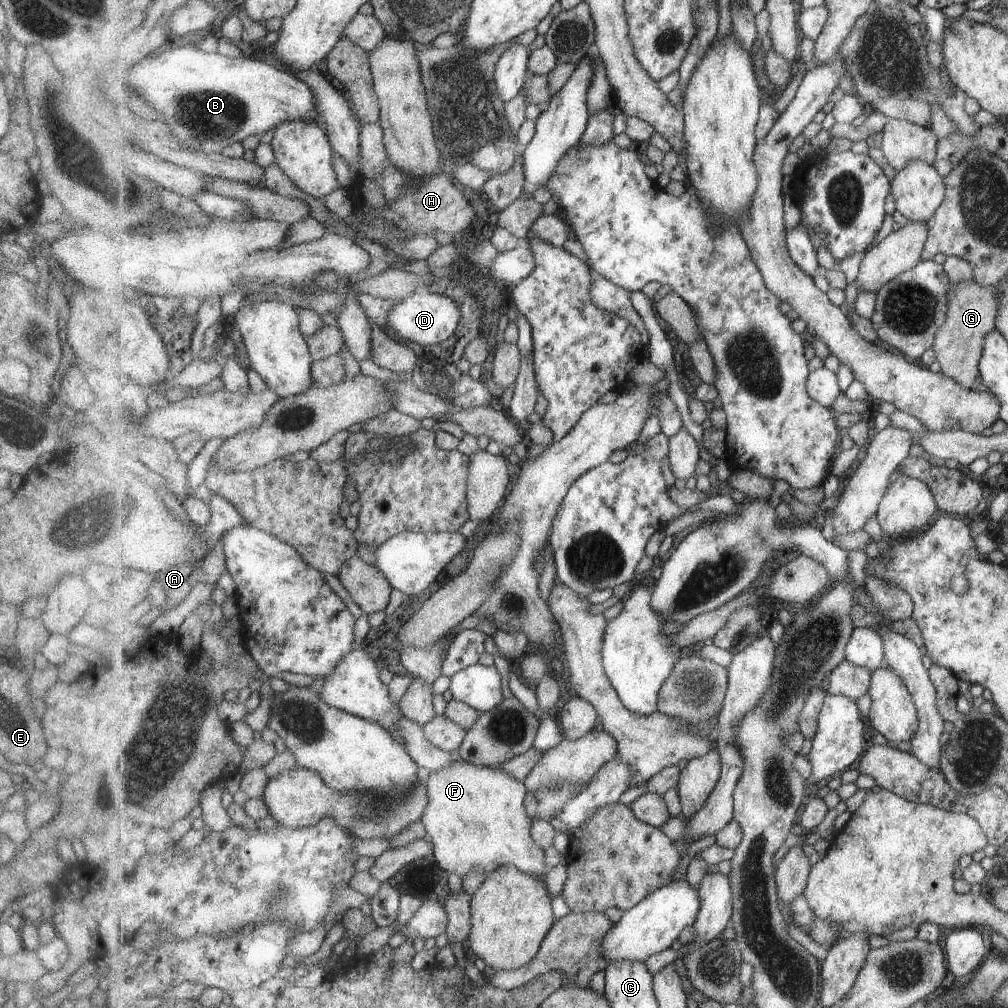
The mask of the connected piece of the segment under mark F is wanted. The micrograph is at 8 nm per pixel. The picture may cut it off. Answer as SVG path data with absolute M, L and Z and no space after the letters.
M457 758L447 768L430 772L426 782L429 806L421 821L434 846L439 866L459 877L483 870L487 875L507 864L542 878L548 872L545 850L531 834L534 820L525 808L527 785L503 768L491 768Z

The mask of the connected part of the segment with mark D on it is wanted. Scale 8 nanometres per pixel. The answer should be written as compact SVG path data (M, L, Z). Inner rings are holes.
M412 293L389 312L388 322L401 338L426 346L441 344L455 335L461 319L461 306L457 306L455 300L449 296L438 293L425 293L424 295Z

